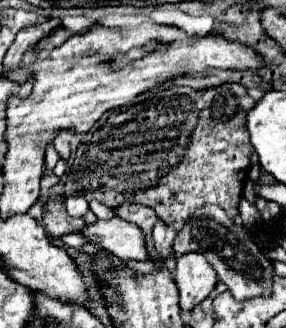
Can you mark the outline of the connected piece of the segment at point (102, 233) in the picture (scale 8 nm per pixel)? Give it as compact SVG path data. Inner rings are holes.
M113 217L109 221L97 221L83 229L83 237L101 245L103 249L115 253L121 259L149 261L147 241L143 231L121 217Z

